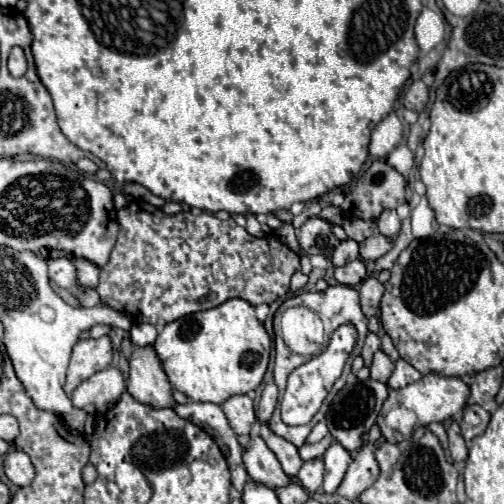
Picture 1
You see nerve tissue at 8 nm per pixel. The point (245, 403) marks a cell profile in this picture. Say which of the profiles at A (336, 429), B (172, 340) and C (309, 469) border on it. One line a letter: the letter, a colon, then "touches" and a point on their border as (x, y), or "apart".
A: apart
B: touches (233, 396)
C: apart

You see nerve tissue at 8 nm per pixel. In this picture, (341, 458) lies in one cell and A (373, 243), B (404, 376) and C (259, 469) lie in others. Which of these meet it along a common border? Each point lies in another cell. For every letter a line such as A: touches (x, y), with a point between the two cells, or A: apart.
A: apart
B: apart
C: apart

